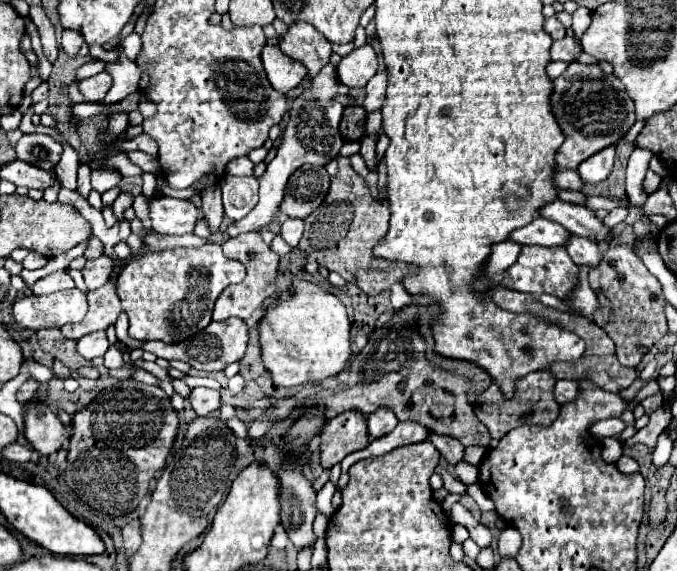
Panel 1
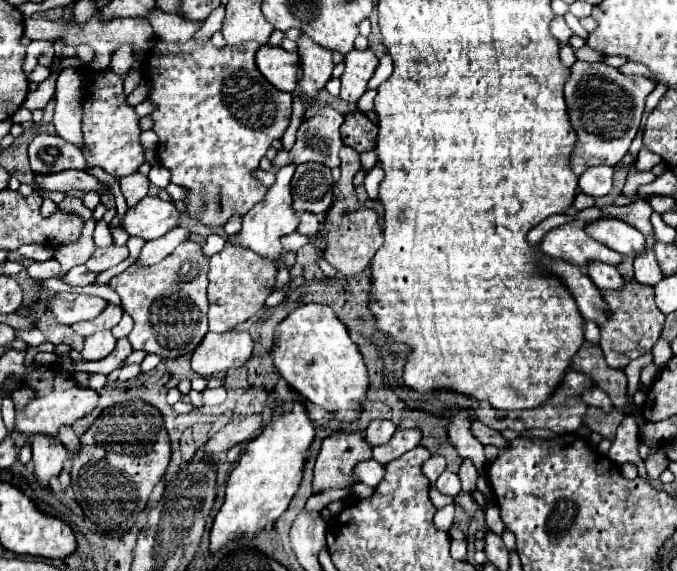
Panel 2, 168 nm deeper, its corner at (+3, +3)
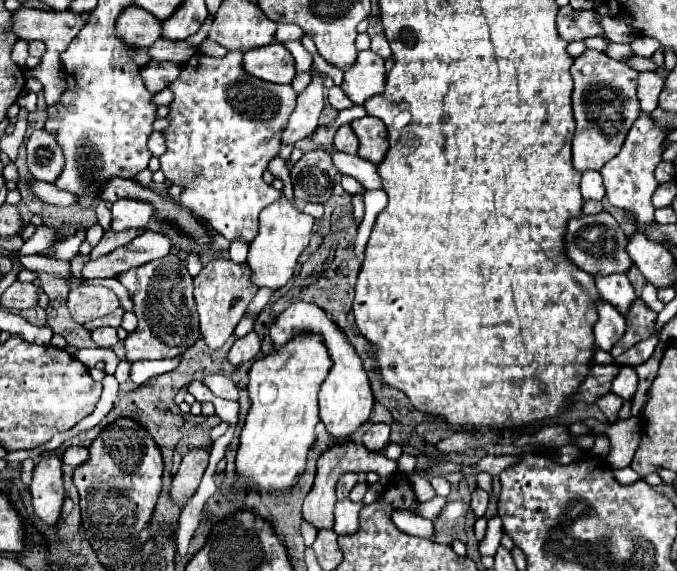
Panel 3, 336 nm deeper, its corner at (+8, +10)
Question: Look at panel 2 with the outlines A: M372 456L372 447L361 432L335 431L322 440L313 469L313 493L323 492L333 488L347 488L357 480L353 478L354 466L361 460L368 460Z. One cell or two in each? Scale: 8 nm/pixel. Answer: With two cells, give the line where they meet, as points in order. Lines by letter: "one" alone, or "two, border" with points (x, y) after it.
A: one

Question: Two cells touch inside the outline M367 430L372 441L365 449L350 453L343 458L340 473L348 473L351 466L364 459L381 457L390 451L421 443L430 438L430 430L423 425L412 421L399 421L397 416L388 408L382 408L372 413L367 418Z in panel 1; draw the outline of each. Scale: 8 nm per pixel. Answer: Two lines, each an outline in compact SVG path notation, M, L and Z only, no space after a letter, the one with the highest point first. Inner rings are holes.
M382 408L369 415L366 422L369 436L375 440L391 433L400 421L388 408Z
M401 421L388 435L372 440L365 449L350 453L350 455L344 457L339 465L340 473L348 473L351 466L358 461L387 455L390 451L404 447L404 445L427 441L430 438L430 434L430 430L427 430L421 424L412 421Z

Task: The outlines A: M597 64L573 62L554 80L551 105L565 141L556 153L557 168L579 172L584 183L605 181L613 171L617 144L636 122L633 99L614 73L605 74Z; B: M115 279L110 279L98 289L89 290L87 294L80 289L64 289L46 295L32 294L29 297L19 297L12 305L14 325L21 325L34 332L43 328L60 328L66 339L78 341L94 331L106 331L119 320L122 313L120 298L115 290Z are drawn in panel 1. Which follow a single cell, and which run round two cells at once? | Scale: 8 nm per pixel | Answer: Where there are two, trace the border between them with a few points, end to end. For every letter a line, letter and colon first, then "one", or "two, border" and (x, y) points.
A: two, border (616, 145), (605, 146), (586, 158), (576, 169)
B: two, border (86, 294), (88, 310), (83, 318), (79, 322), (68, 323), (60, 328)

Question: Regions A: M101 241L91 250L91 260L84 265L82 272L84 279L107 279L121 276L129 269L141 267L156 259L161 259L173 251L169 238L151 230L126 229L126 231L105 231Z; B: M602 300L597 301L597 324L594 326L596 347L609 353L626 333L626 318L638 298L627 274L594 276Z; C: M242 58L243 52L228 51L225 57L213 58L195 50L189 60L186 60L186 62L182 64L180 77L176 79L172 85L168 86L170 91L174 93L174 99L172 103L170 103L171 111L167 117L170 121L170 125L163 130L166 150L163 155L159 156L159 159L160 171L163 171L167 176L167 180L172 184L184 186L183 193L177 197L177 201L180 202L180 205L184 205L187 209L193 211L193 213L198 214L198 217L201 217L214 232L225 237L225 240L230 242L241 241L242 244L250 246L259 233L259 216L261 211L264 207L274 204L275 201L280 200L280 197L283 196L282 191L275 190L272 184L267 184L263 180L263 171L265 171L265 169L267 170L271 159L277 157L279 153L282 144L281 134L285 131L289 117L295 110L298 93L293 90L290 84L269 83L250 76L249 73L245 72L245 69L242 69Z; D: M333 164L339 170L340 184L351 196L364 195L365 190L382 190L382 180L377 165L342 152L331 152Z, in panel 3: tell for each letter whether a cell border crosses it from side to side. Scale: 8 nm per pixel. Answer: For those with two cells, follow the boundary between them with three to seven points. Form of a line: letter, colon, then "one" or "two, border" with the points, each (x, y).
A: two, border (140, 234), (137, 234), (125, 244), (117, 246), (107, 254), (91, 260)
B: two, border (602, 300), (606, 300), (622, 316), (626, 317)
C: one
D: two, border (339, 175), (342, 173), (353, 176), (365, 189)

